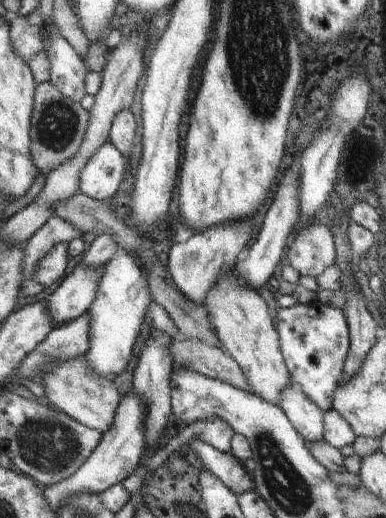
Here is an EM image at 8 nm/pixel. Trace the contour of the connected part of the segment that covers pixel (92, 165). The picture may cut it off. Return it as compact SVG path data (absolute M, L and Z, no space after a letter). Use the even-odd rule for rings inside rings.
M105 142L81 168L79 191L98 202L118 200L126 161L111 143Z

